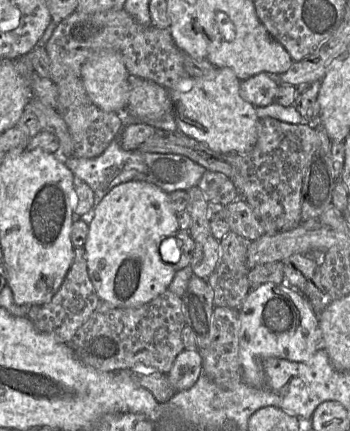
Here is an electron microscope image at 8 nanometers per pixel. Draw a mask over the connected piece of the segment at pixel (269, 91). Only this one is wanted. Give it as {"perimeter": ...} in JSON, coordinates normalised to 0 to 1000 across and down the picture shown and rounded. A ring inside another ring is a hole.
{"perimeter":[[[740,169],[686,193],[686,218],[726,248],[760,248],[783,239],[800,193],[786,176]]]}

